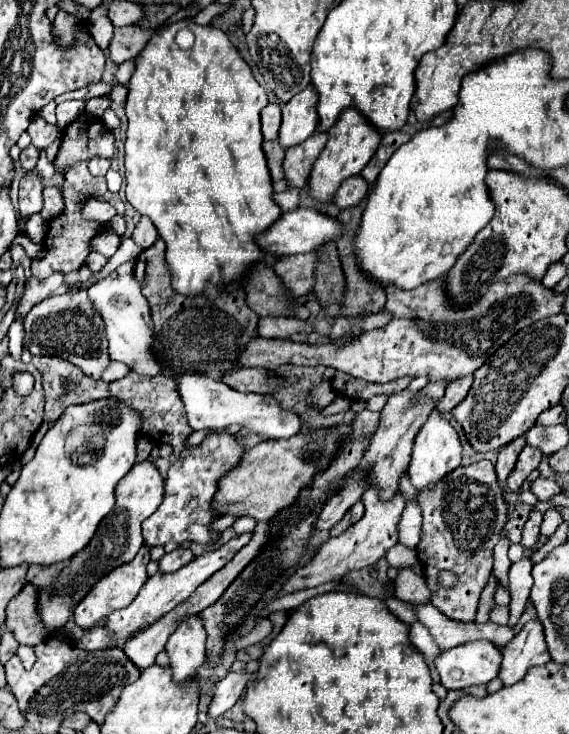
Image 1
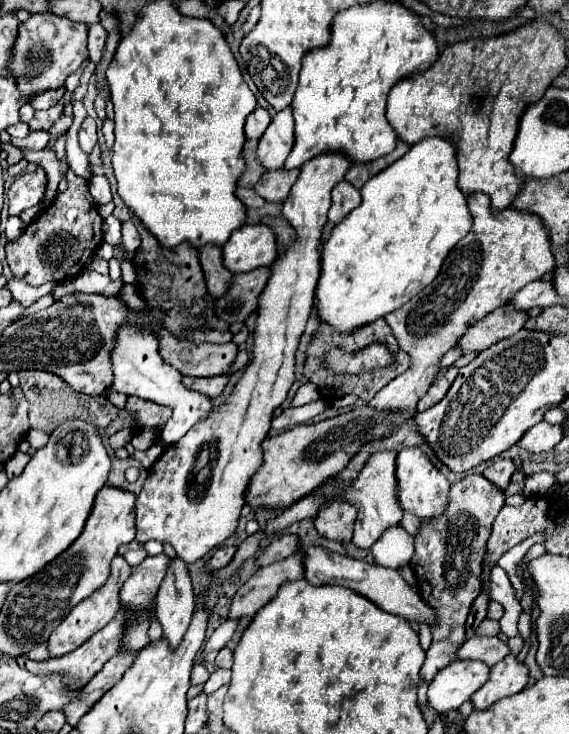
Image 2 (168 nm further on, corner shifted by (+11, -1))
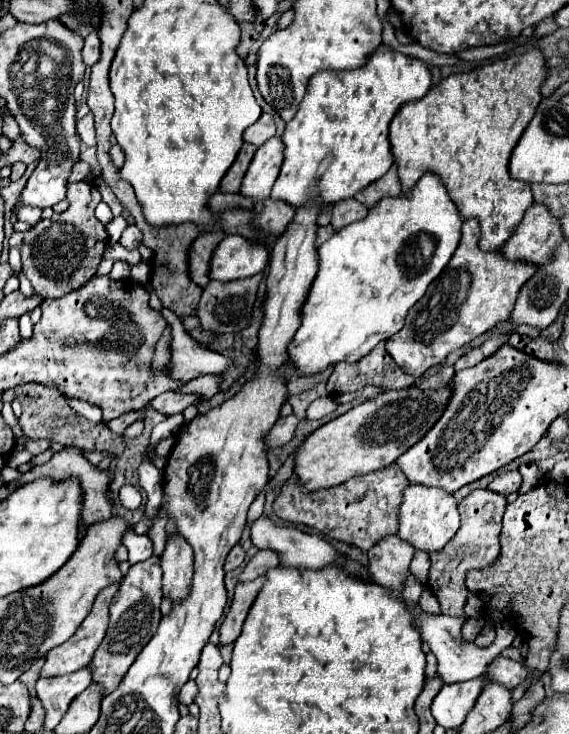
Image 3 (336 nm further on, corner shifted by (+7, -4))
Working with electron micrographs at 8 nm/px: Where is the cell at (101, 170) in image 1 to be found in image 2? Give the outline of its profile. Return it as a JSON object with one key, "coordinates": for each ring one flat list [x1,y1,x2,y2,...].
{"coordinates":[[85,117,79,129,79,147,89,155,97,145,97,123,93,117]]}

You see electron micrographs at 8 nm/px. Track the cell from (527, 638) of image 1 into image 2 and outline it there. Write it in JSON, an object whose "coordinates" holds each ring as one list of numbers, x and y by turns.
{"coordinates":[[509,655,501,663,491,667,489,681,471,697,475,711,485,711,497,699,509,697,517,691,523,691,523,687,529,683,529,669,525,663,519,663,515,655]]}

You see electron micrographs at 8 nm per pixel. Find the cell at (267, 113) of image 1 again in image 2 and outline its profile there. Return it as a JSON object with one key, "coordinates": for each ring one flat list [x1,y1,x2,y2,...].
{"coordinates":[[257,107,245,121,247,139,259,139,265,133,265,129,269,127,269,123,271,123,271,115,265,109]]}

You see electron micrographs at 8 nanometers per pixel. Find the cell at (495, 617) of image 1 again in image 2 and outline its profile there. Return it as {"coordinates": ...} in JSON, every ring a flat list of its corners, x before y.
{"coordinates":[[485,619,477,629,475,633,477,635,499,635,499,621,491,621,491,619]]}

